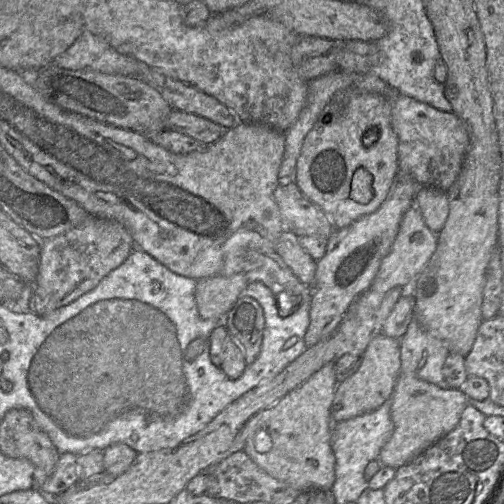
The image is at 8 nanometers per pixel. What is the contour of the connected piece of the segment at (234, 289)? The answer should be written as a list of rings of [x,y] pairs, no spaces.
[[[244,273],[197,280],[195,300],[200,316],[204,319],[227,316],[247,284]]]

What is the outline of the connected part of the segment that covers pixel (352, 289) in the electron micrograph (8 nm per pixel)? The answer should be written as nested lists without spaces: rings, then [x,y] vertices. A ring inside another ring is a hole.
[[[399,175],[390,194],[375,212],[346,227],[336,228],[329,236],[326,253],[317,261],[311,287],[310,323],[304,337],[307,347],[330,336],[351,304],[370,287],[381,261],[391,249],[404,213],[414,204],[419,187],[412,179]]]

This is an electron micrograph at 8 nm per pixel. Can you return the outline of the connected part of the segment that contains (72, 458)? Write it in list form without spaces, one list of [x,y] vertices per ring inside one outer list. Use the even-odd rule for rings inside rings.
[[[66,452],[59,456],[55,470],[43,485],[42,492],[49,497],[55,497],[71,488],[79,481],[77,455]]]

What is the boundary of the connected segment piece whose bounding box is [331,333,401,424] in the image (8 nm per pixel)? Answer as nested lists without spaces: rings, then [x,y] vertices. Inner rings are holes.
[[[380,333],[374,337],[362,354],[362,362],[355,373],[338,383],[331,406],[331,420],[338,423],[371,412],[390,398],[400,372],[400,341]]]

